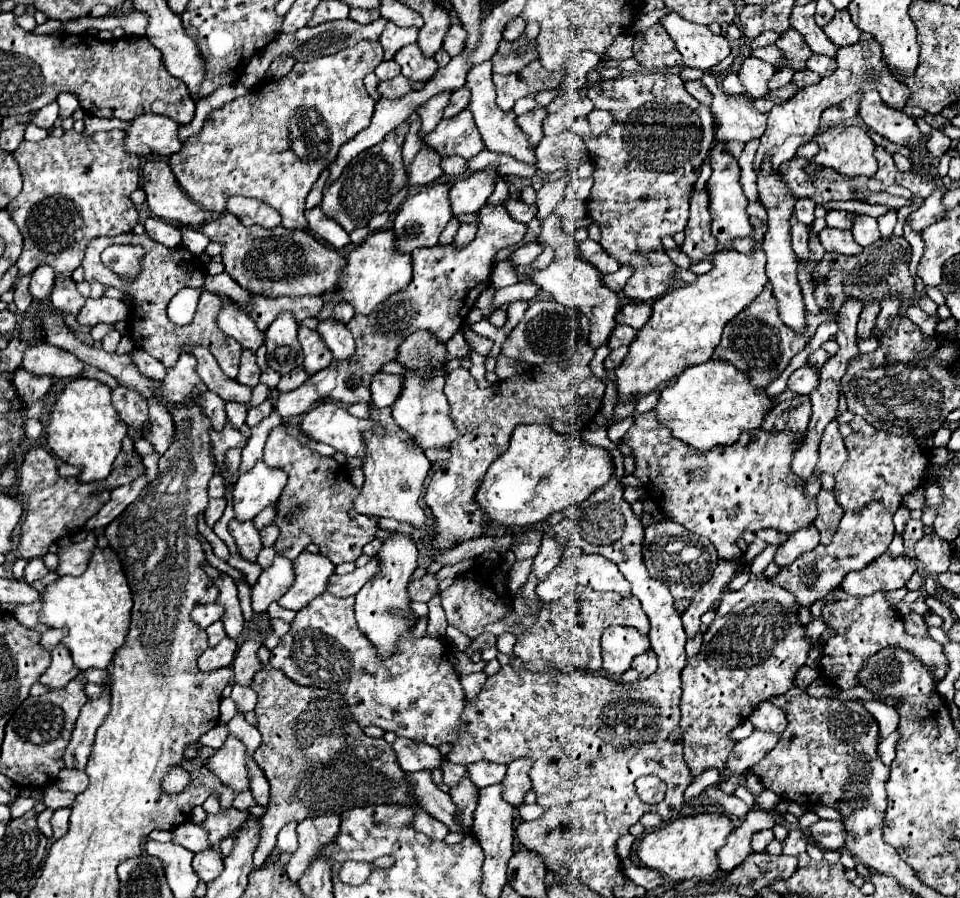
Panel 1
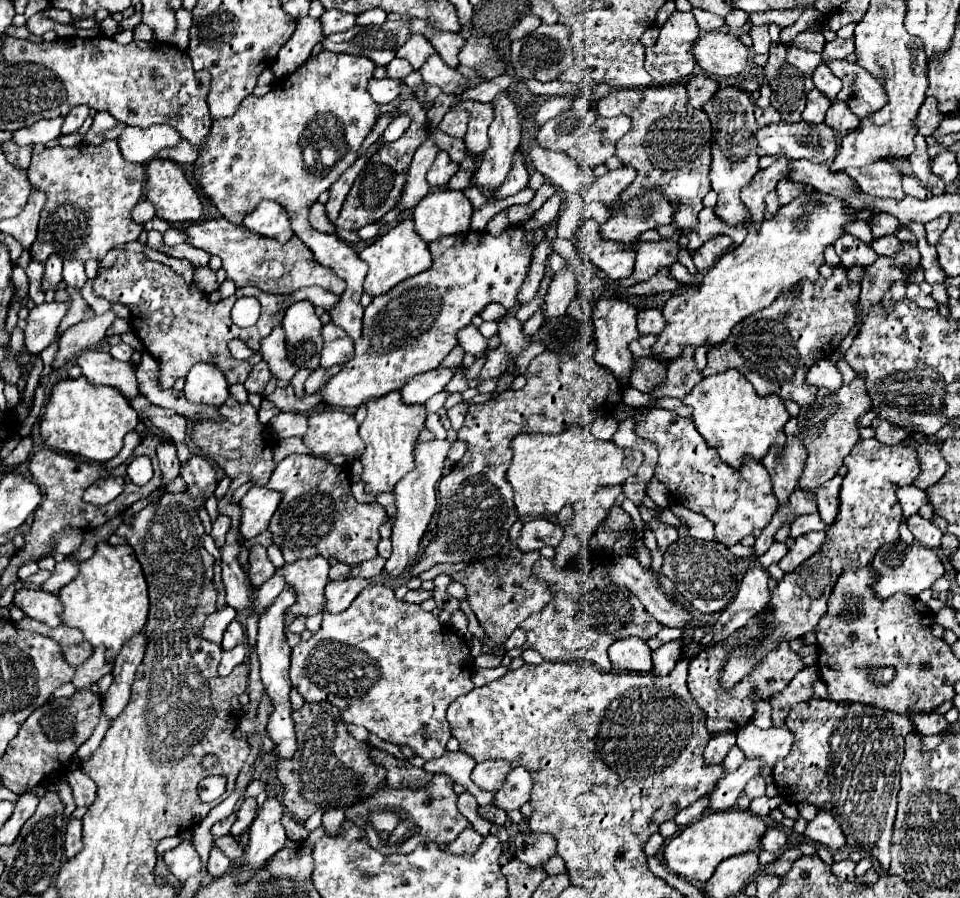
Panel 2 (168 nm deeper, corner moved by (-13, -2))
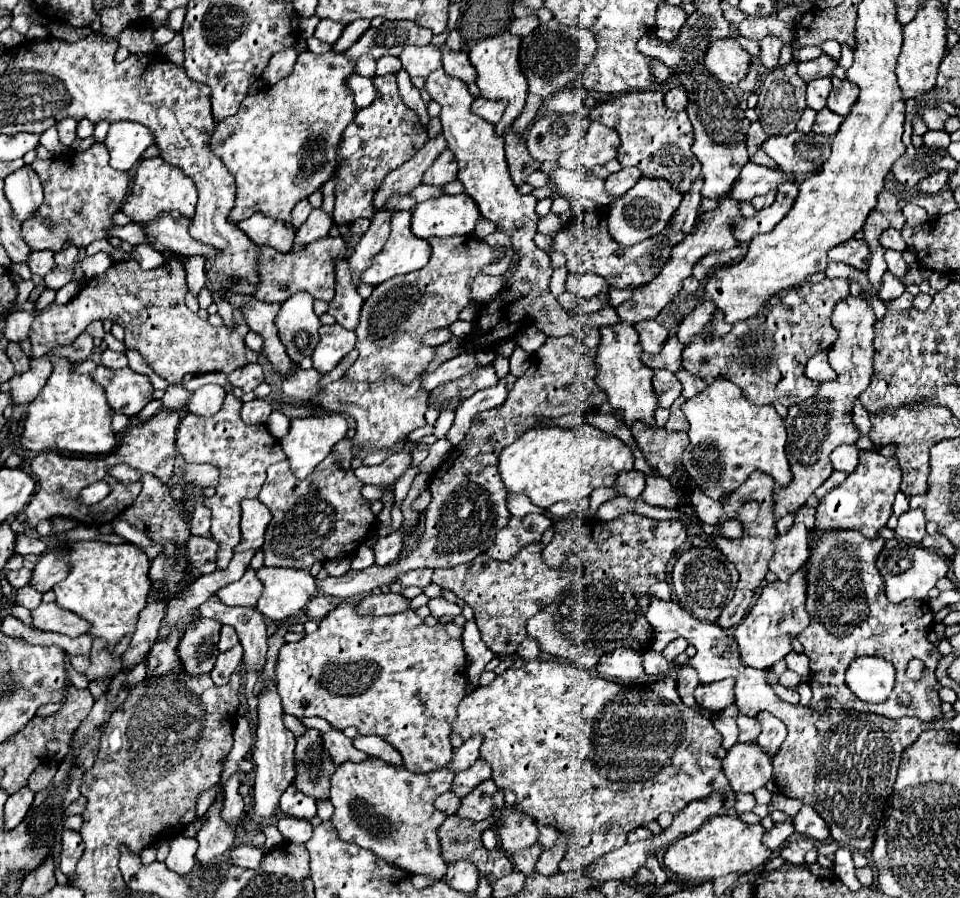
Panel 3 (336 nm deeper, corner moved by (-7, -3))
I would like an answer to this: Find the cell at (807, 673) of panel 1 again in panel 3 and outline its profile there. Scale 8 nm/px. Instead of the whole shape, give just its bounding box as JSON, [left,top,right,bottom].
[757,711,785,757]

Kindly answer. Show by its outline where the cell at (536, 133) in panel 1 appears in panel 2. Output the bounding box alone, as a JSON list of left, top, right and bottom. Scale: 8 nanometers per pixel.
[535,96,573,126]

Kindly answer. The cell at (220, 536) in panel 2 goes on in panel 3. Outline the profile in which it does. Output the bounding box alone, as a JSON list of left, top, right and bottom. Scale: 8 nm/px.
[189,537,217,577]

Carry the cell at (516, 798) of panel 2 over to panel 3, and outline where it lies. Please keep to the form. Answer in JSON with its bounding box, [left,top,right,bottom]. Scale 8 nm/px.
[457,779,499,819]

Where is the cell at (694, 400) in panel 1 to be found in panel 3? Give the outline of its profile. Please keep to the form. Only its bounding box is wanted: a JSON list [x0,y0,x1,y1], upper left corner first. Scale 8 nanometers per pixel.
[681,377,791,499]

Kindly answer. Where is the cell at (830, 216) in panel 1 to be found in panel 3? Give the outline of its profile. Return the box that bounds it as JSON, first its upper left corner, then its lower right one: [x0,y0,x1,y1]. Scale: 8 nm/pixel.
[881,229,907,251]

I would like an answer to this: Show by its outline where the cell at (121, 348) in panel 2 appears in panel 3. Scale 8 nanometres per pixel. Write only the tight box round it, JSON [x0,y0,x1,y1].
[101,349,127,369]

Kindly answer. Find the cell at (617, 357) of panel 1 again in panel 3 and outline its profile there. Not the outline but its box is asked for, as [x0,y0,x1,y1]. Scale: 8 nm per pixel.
[653,369,681,409]

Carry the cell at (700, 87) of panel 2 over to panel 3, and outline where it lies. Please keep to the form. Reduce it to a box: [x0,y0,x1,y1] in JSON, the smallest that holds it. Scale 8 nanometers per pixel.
[665,87,689,111]

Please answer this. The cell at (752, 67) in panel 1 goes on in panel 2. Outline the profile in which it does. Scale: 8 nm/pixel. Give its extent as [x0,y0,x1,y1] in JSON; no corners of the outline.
[765,44,787,80]

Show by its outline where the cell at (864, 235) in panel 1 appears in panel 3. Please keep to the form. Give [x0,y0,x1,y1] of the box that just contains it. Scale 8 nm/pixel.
[885,249,907,277]

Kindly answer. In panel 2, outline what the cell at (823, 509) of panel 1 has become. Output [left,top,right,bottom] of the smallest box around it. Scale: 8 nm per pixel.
[815,476,841,526]

